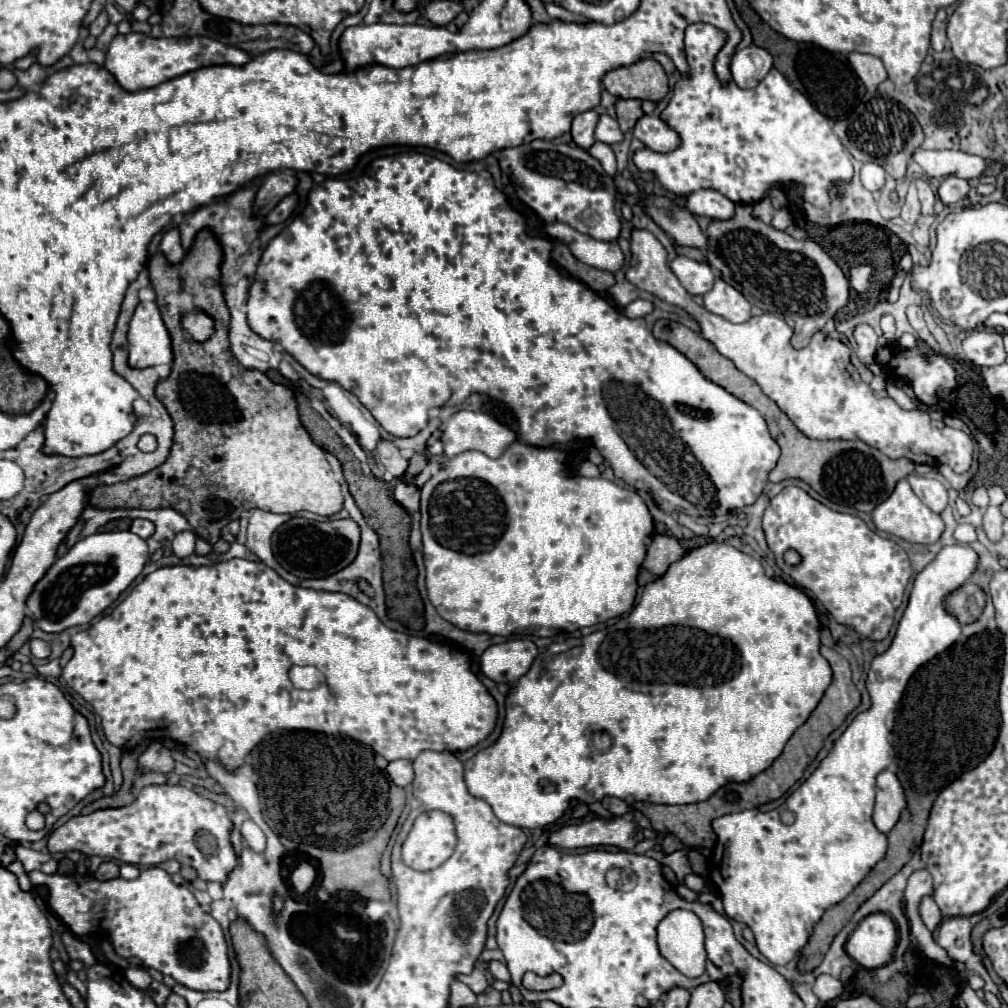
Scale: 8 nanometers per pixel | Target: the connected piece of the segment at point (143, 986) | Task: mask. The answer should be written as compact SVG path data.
M129 966L127 968L127 980L137 988L137 990L147 990L151 984L151 976L145 968L137 968L137 966Z

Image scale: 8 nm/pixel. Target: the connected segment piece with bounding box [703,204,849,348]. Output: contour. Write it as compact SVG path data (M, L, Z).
M737 204L735 218L713 220L705 234L707 246L703 252L707 264L717 270L725 282L737 288L753 306L763 312L783 314L795 330L791 340L795 348L805 346L811 336L849 302L849 286L843 270L819 244L813 240L795 240L785 232L773 230L761 220L755 220L751 216L751 206Z

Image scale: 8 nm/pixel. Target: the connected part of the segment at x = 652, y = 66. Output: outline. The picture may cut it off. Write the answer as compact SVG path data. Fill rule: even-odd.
M643 58L631 66L611 70L603 78L603 86L615 98L637 98L659 102L667 92L667 76L659 62Z

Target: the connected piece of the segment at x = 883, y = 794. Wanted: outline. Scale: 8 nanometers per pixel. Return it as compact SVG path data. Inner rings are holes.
M883 770L877 776L877 800L873 808L873 824L877 830L887 834L897 824L905 804L905 794L897 776L891 770Z

